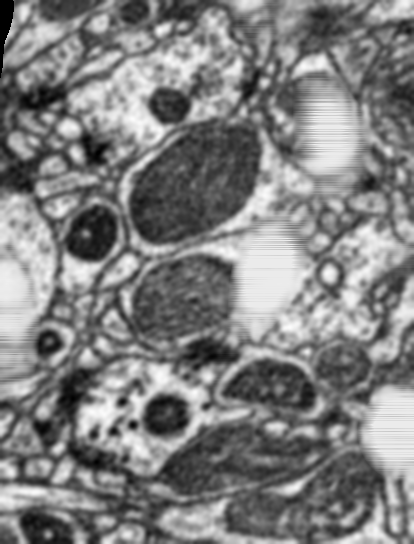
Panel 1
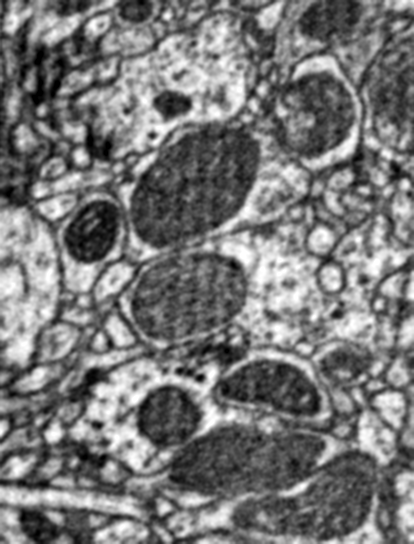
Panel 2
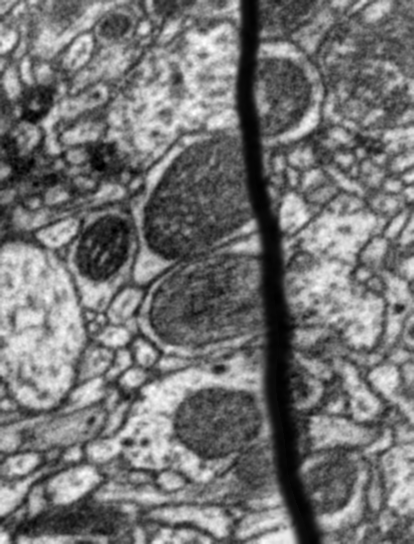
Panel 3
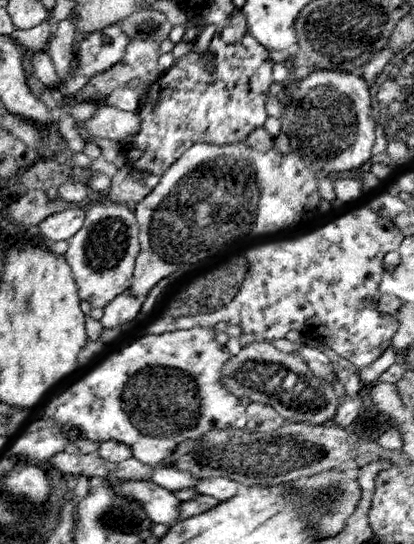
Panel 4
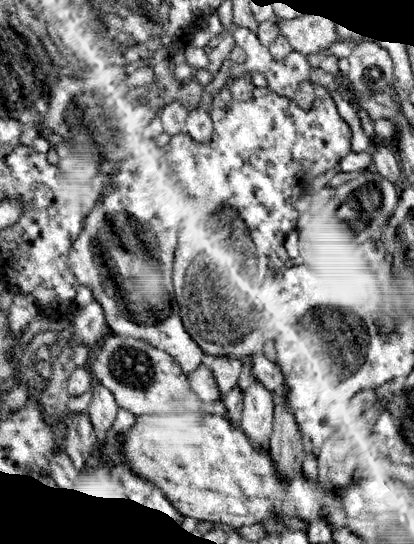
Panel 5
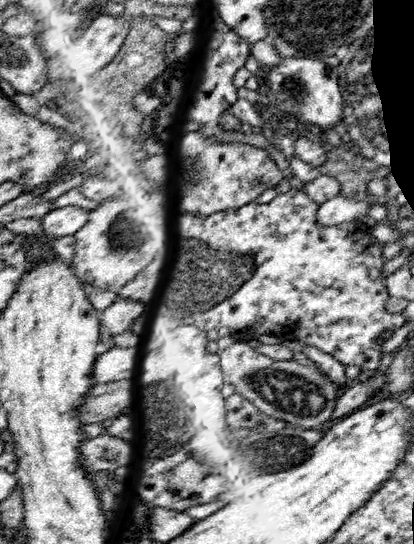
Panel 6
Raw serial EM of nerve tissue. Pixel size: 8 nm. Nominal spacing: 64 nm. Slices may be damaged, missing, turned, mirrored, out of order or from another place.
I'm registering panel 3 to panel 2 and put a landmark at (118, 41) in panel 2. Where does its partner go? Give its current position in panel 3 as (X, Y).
(102, 59)

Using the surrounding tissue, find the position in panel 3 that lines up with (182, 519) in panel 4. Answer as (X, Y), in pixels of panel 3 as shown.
(250, 535)

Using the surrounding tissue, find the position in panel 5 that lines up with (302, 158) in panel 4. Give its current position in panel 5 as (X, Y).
(116, 156)

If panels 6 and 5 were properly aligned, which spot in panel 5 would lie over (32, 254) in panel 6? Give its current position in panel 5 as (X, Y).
(127, 452)

